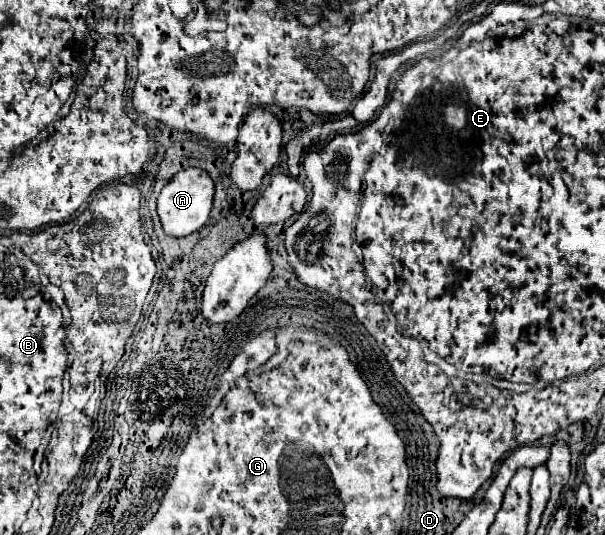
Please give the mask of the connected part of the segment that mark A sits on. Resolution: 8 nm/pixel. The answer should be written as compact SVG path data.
M186 168L174 174L174 178L162 188L158 196L158 216L162 220L164 232L170 236L188 236L200 230L212 210L214 200L214 182L210 174L202 168Z

